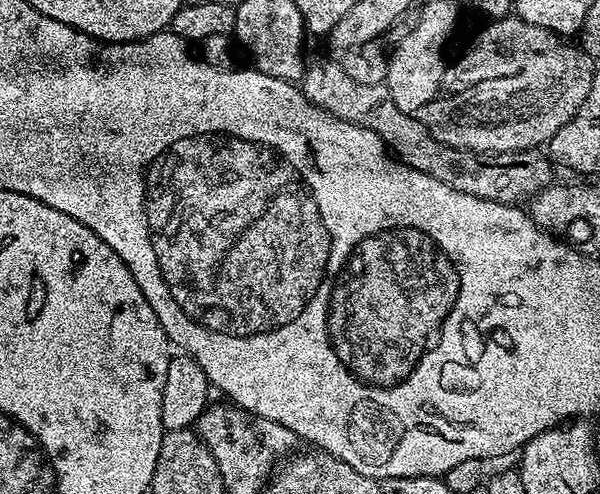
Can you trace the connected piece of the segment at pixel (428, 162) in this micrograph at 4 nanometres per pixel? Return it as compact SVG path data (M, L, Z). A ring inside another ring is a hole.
M331 60L316 62L313 66L311 63L304 71L302 89L309 102L313 102L318 108L322 108L350 124L370 128L370 132L377 134L384 141L385 147L400 161L418 172L426 172L430 176L434 176L434 180L442 180L442 184L446 184L446 188L450 188L454 192L466 192L466 196L478 196L482 200L491 202L520 204L531 199L532 195L539 190L545 190L547 186L553 185L553 163L539 149L511 150L493 154L491 150L463 150L454 148L450 144L442 144L422 125L419 117L402 112L402 108L398 108L398 104L394 104L387 85L358 84L358 80L346 76L346 72L342 72L342 68L338 68L338 64Z

